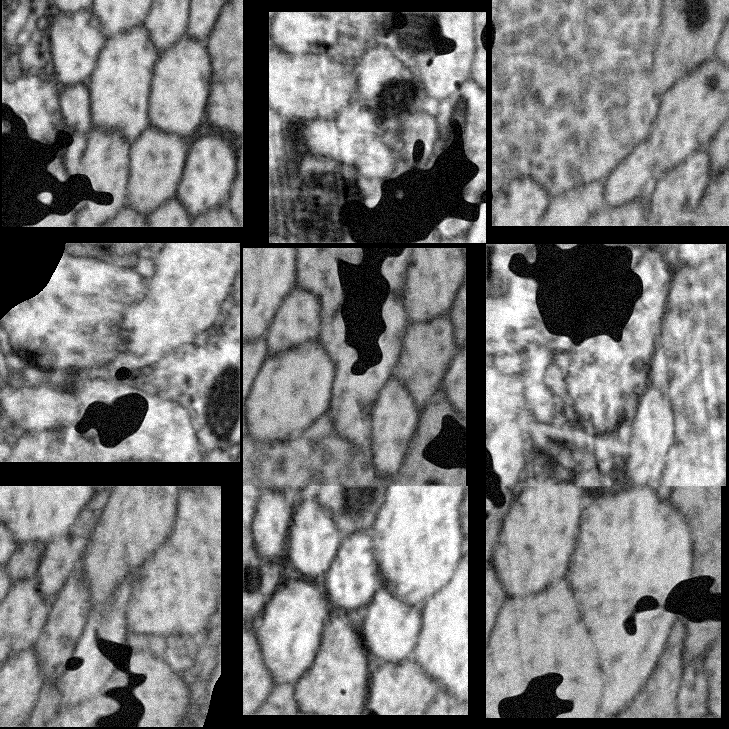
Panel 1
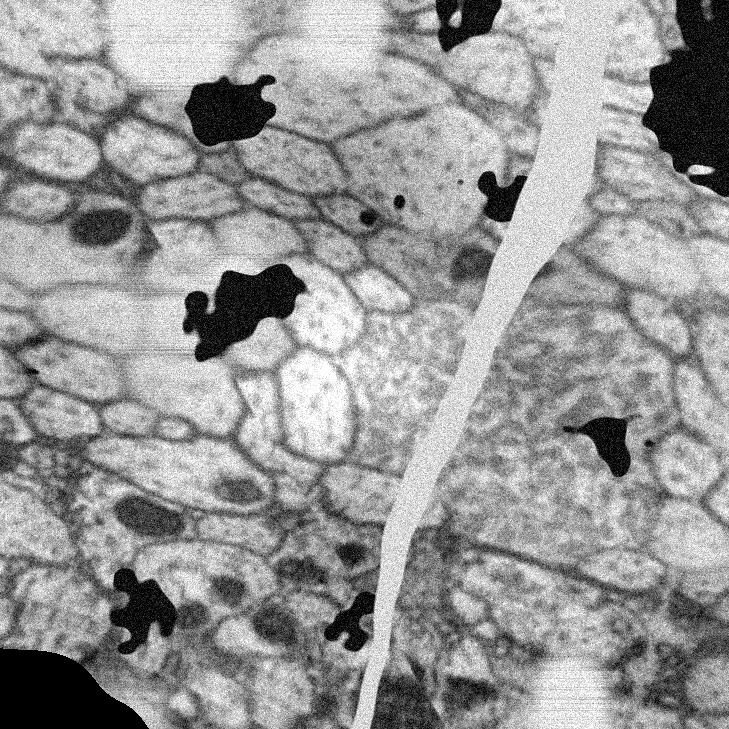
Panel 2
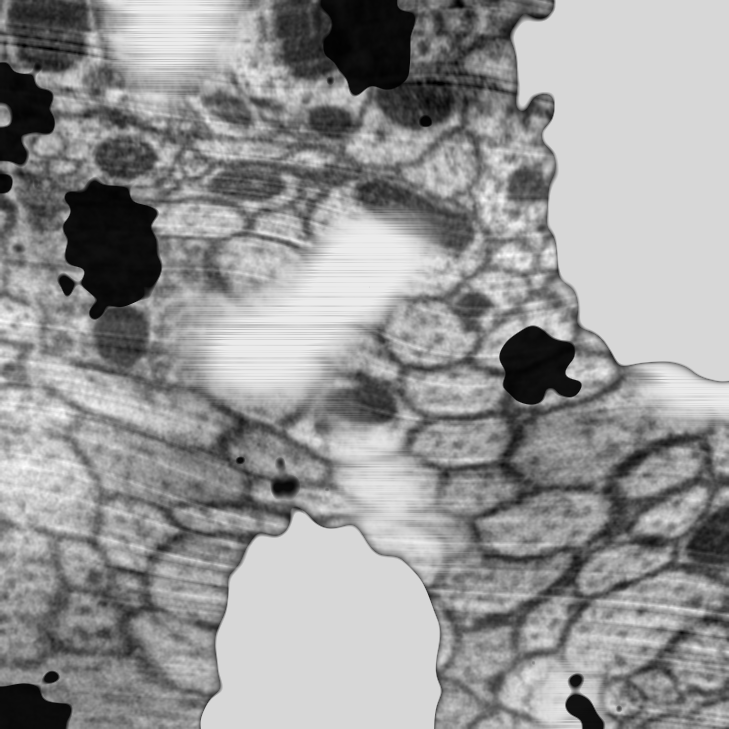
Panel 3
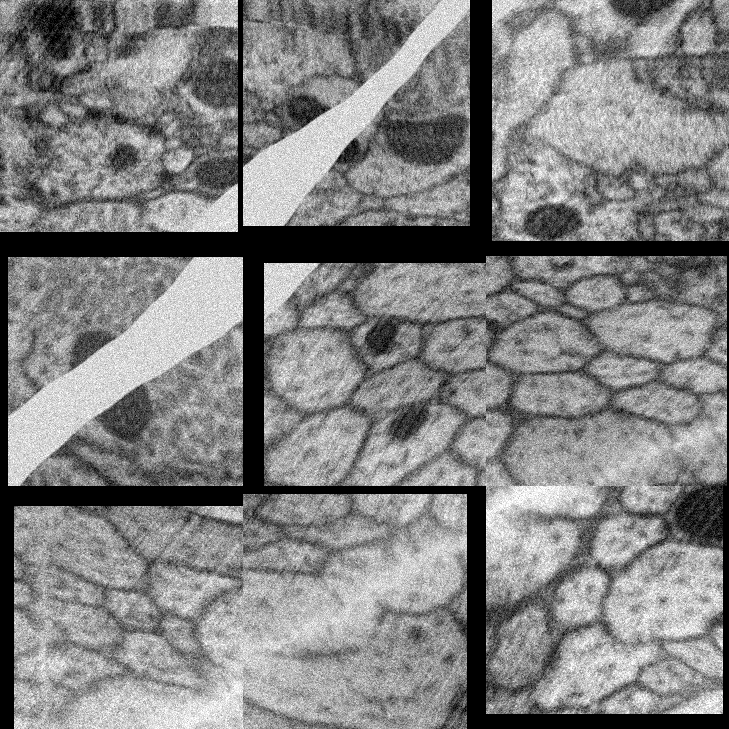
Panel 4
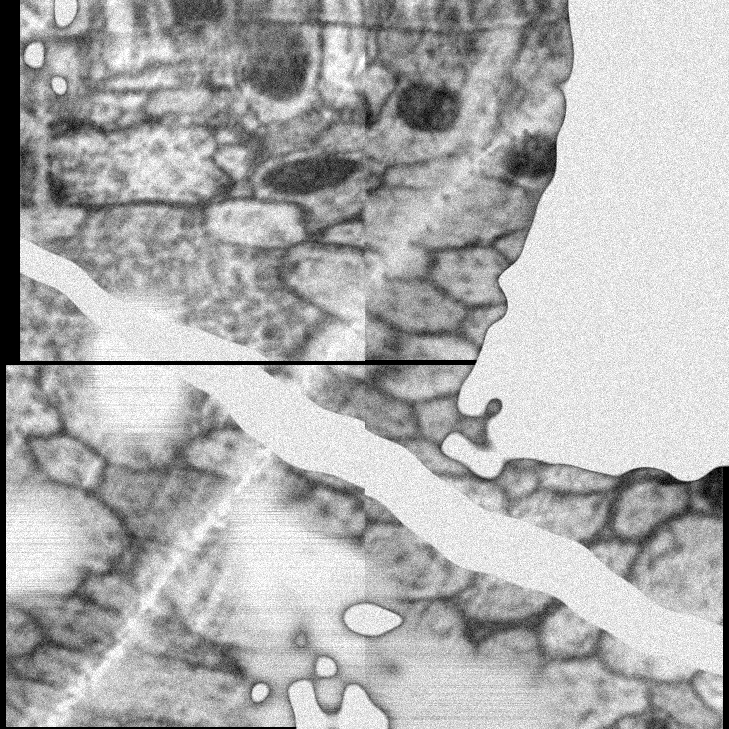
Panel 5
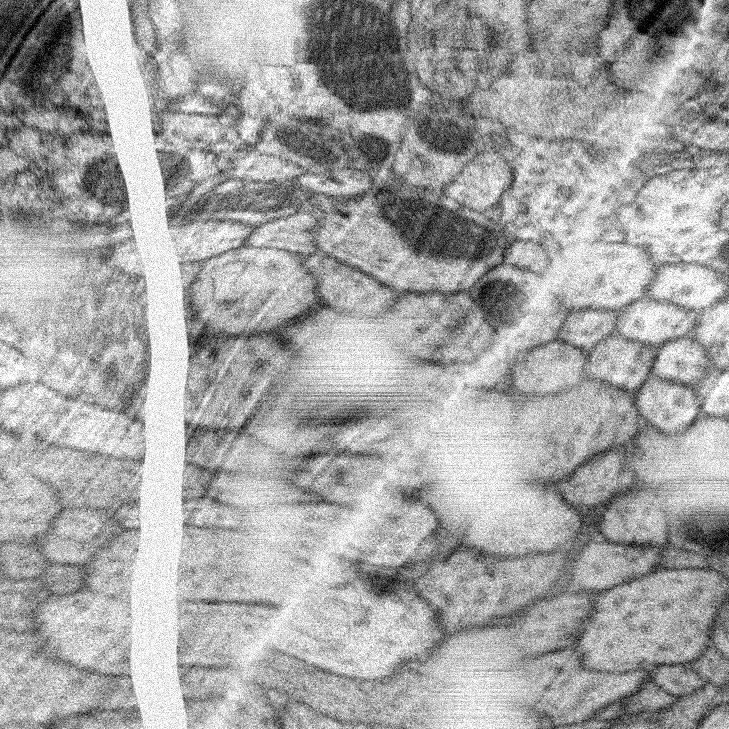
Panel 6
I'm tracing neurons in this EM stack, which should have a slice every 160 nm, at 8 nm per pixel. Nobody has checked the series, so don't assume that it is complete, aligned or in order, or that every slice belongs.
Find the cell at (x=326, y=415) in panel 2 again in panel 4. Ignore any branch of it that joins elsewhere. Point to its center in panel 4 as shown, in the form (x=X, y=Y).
(x=319, y=370)

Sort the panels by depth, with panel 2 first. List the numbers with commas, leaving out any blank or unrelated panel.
2, 1, 5, 4, 3, 6

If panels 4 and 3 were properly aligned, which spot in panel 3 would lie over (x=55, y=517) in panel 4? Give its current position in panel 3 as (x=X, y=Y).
(x=44, y=452)

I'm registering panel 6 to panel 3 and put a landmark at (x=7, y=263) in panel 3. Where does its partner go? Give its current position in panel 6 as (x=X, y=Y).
(x=5, y=309)

